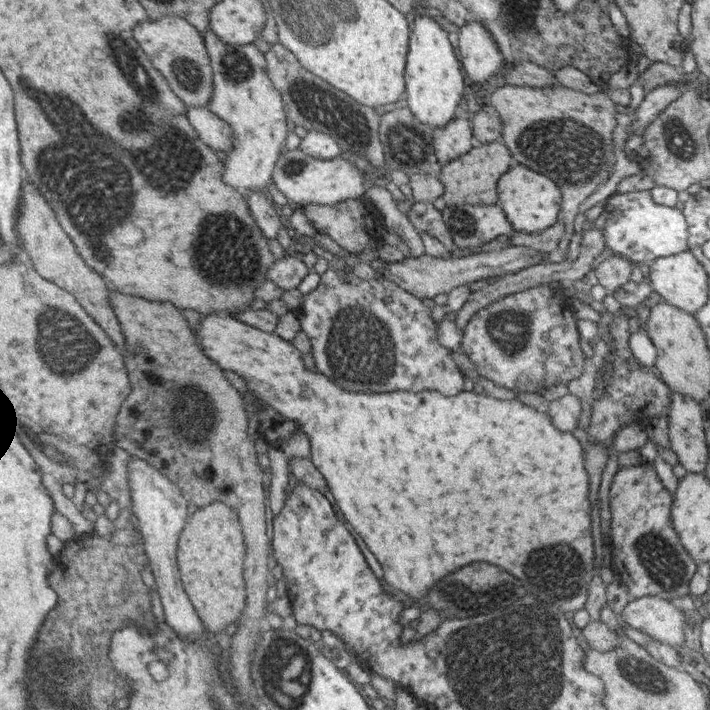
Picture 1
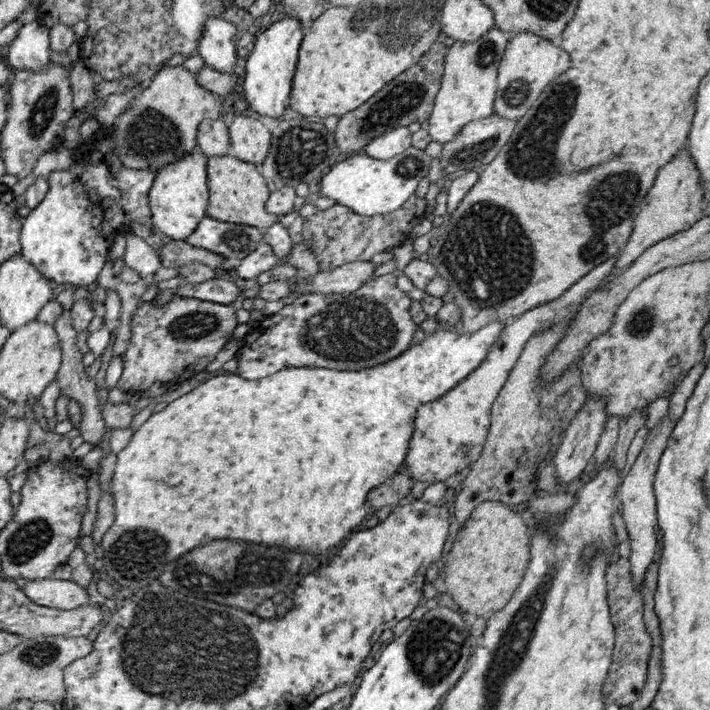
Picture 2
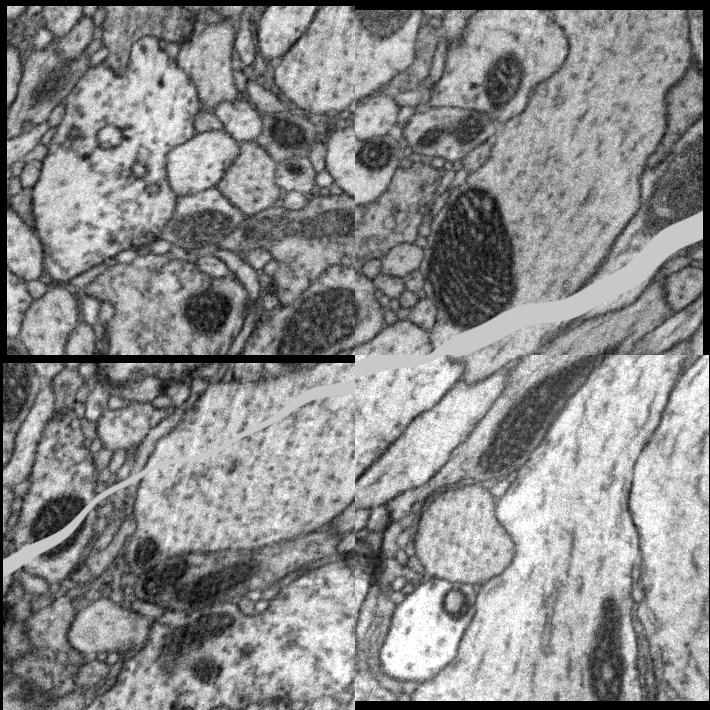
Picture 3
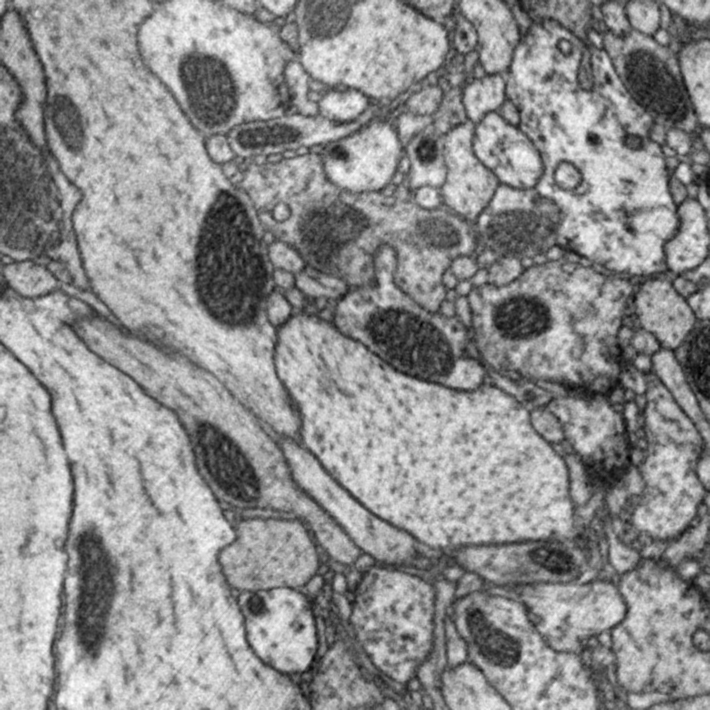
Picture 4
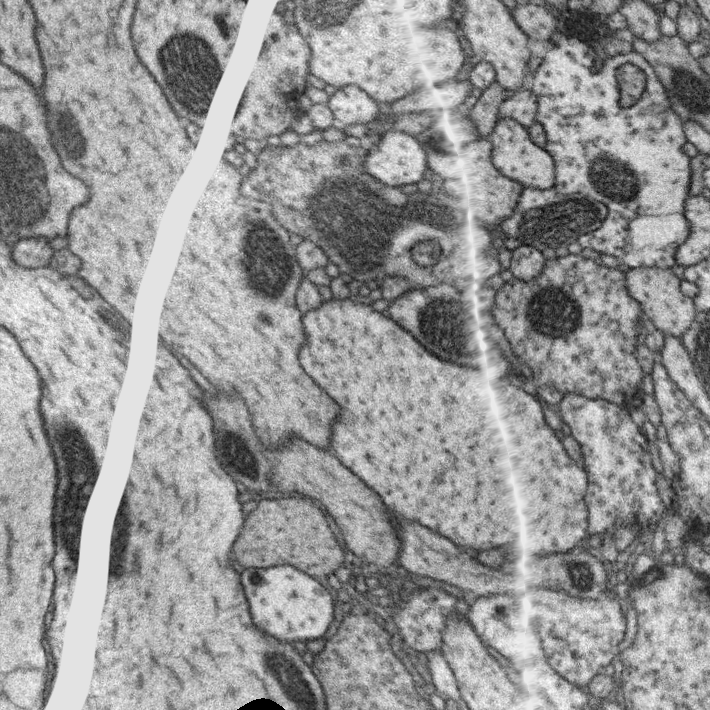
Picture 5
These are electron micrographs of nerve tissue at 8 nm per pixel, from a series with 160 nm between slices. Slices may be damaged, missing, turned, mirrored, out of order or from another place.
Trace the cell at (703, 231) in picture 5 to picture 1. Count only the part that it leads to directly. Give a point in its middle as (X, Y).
(679, 279)

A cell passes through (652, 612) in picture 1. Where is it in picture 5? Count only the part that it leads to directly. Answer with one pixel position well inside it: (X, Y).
(567, 626)

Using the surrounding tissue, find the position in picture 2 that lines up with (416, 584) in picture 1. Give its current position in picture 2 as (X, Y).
(292, 577)

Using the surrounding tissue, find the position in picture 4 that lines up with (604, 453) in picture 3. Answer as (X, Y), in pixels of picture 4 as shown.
(104, 460)

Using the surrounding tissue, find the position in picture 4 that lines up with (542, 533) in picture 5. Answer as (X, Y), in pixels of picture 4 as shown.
(521, 521)

